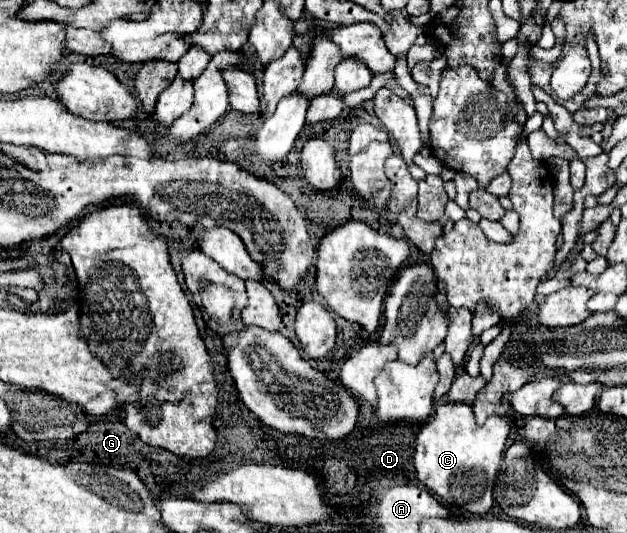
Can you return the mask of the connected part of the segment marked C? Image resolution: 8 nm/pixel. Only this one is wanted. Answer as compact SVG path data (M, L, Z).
M437 403L435 415L421 427L415 441L413 463L419 481L443 503L453 503L467 513L483 515L493 505L493 483L499 471L511 423L493 415L483 425L475 423L467 403Z

